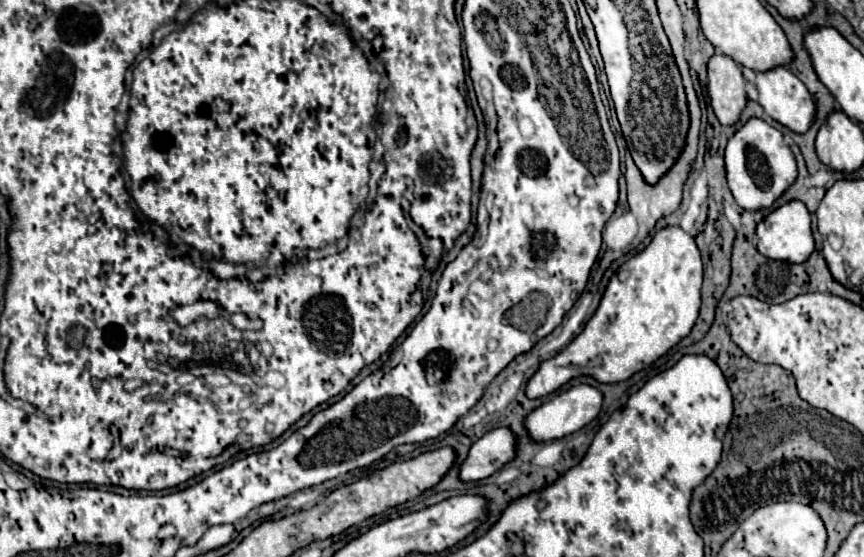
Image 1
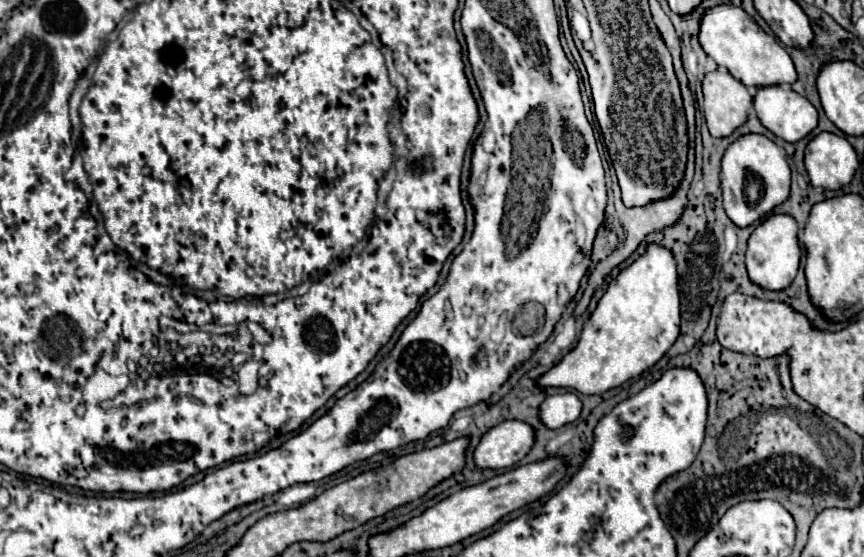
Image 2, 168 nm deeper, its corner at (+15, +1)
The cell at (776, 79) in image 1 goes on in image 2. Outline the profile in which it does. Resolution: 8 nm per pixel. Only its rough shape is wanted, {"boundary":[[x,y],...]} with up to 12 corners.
{"boundary":[[784,86],[758,88],[760,122],[786,142],[818,126],[816,108]]}

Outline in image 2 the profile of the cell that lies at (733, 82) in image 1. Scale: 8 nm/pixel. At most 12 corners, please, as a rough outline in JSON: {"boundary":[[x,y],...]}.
{"boundary":[[720,68],[706,74],[704,118],[714,138],[748,120],[750,90]]}

